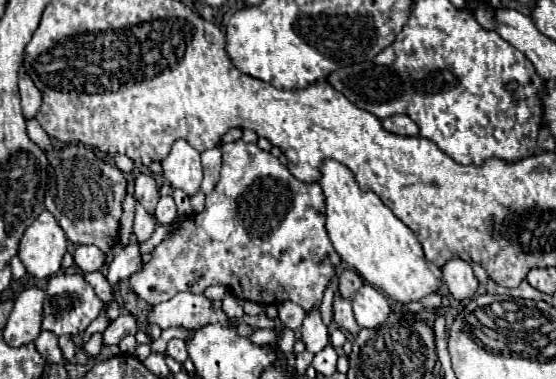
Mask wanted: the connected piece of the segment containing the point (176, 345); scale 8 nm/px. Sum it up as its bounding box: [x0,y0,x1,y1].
[167,339,187,363]

